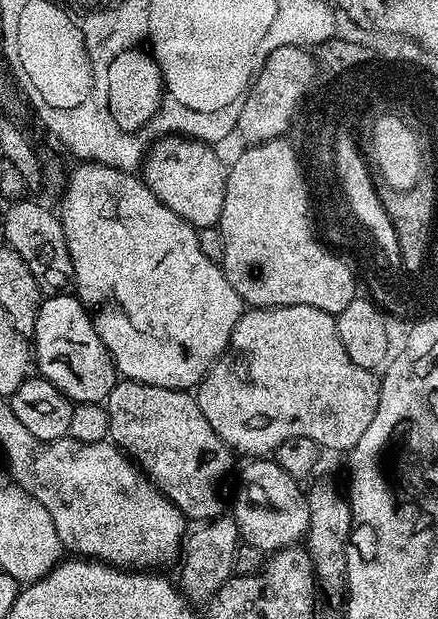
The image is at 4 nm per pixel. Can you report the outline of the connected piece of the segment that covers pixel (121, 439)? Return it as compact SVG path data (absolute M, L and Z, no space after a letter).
M132 379L116 382L105 400L109 413L109 439L124 455L130 457L145 472L148 479L167 496L188 520L210 521L220 518L223 511L223 482L231 471L233 452L213 433L213 425L205 421L205 413L197 405L190 390L174 391L157 385L134 383Z

